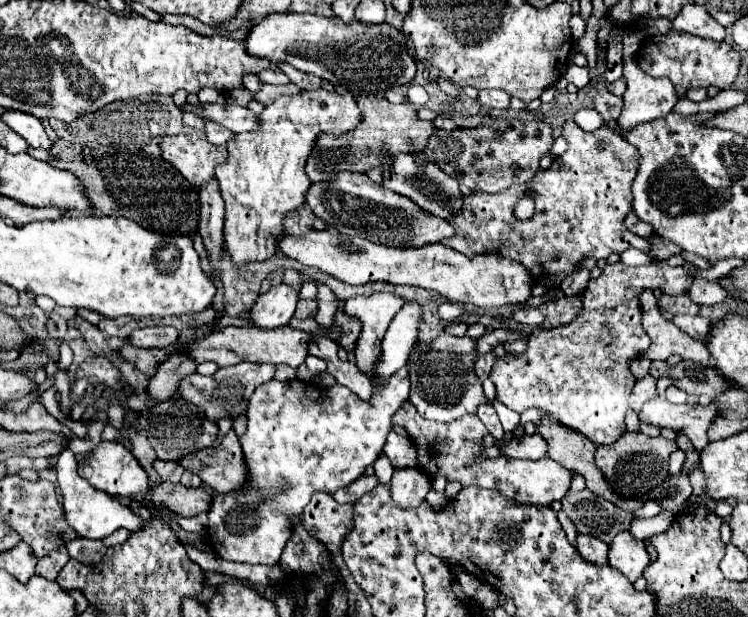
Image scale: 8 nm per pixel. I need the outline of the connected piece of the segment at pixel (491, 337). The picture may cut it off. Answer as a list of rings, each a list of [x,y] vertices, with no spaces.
[[[495,329],[491,333],[485,333],[477,339],[475,351],[467,353],[467,355],[457,355],[457,353],[437,353],[437,351],[429,351],[423,353],[411,367],[409,367],[409,381],[411,381],[411,391],[409,391],[409,401],[417,407],[417,411],[425,417],[425,419],[433,419],[433,421],[441,421],[441,423],[449,423],[455,421],[467,413],[477,413],[477,407],[481,403],[485,403],[485,393],[483,393],[483,385],[479,381],[479,377],[475,375],[475,361],[485,355],[491,353],[495,345],[501,345],[505,341],[513,341],[517,339],[517,335],[509,329]]]

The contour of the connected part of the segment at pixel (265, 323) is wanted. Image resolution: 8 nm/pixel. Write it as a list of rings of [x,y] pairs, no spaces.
[[[281,283],[277,287],[271,287],[265,295],[257,299],[257,303],[251,309],[251,323],[257,329],[277,329],[285,327],[297,305],[297,291],[291,289],[289,285]]]

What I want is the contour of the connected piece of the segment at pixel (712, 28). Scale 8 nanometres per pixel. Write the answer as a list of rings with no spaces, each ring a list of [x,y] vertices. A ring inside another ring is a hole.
[[[689,3],[681,9],[681,13],[673,19],[671,29],[679,31],[679,33],[689,33],[689,35],[713,39],[713,41],[723,41],[725,39],[725,27],[719,25],[705,11],[705,7],[695,5],[695,3]]]

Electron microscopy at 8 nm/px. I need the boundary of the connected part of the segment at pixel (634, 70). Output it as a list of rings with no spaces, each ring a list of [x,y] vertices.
[[[625,31],[623,35],[623,77],[627,81],[627,91],[623,95],[623,113],[621,113],[621,119],[617,119],[617,125],[623,129],[623,131],[629,131],[633,129],[635,125],[639,123],[645,123],[645,121],[651,121],[651,119],[657,119],[657,117],[665,117],[667,113],[671,113],[673,105],[679,101],[677,93],[675,93],[675,87],[669,79],[665,77],[651,77],[647,75],[645,71],[641,71],[639,67],[639,61],[637,61],[637,55],[639,55],[639,49],[641,49],[641,31]]]

